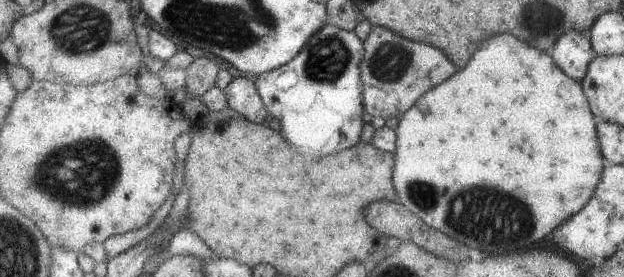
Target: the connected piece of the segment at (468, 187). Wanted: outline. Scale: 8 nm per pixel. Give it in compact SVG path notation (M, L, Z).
M495 35L481 43L481 47L475 51L471 61L463 71L457 71L451 79L433 87L406 114L399 118L397 131L397 151L395 151L394 184L397 189L398 201L415 212L427 225L440 232L453 235L463 245L483 249L487 253L497 251L515 251L523 249L527 245L535 245L543 237L555 231L565 219L571 219L577 215L593 199L603 171L607 166L606 158L601 151L599 141L599 120L597 119L590 99L579 80L573 79L559 67L558 63L548 52L533 49L531 45L519 41L513 35Z

